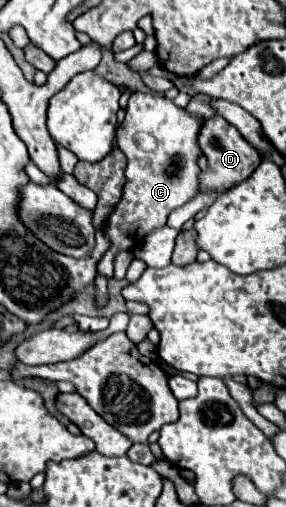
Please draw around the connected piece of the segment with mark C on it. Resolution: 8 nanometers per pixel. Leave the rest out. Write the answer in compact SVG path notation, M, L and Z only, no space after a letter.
M133 92L127 104L125 120L117 126L117 146L127 158L125 188L121 200L101 224L103 236L109 240L109 250L101 256L97 272L111 278L113 260L123 250L133 250L141 238L167 224L169 214L195 198L199 192L201 168L197 158L203 154L197 136L205 124L185 108L179 108L171 98L157 92Z

